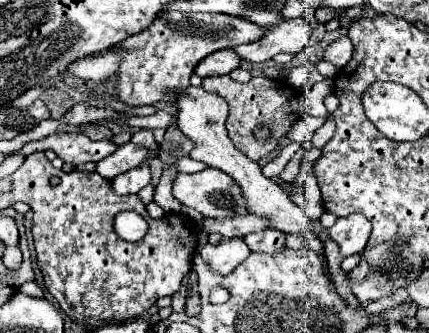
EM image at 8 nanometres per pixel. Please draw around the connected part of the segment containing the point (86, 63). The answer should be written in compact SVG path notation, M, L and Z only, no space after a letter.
M109 49L109 51L101 53L99 57L85 57L85 59L71 63L67 67L67 71L81 79L91 81L91 83L105 83L115 75L119 61L121 61L119 49Z

